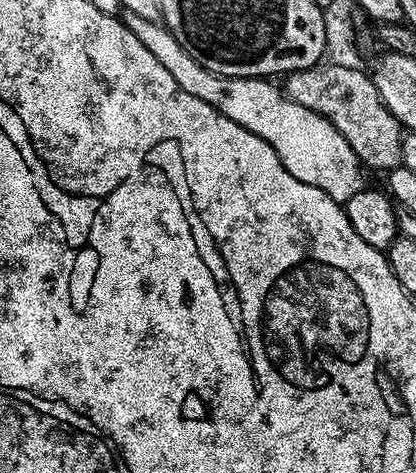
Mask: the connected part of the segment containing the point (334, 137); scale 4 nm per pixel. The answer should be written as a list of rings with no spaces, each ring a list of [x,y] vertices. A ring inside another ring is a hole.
[[[159,27],[150,38],[144,42],[147,51],[159,59],[159,64],[171,75],[171,79],[179,79],[195,99],[203,99],[203,103],[211,103],[227,119],[239,123],[239,127],[247,127],[259,139],[263,139],[279,155],[283,167],[299,179],[299,183],[317,185],[319,191],[331,195],[338,203],[344,203],[351,193],[366,188],[366,174],[359,170],[359,162],[355,151],[351,151],[351,143],[339,135],[331,122],[323,115],[295,103],[285,96],[280,88],[277,89],[272,80],[255,77],[223,77],[207,71],[213,77],[201,77],[201,65],[183,51],[183,47],[171,35],[168,29]]]

